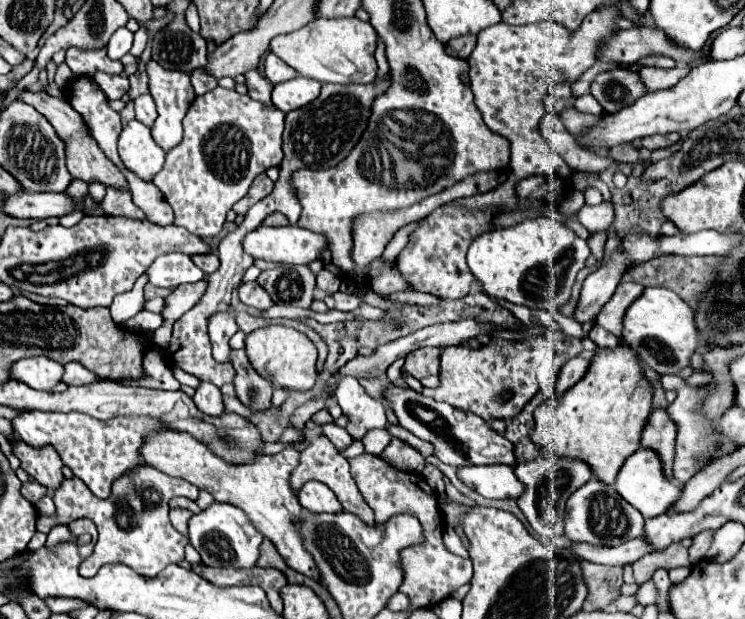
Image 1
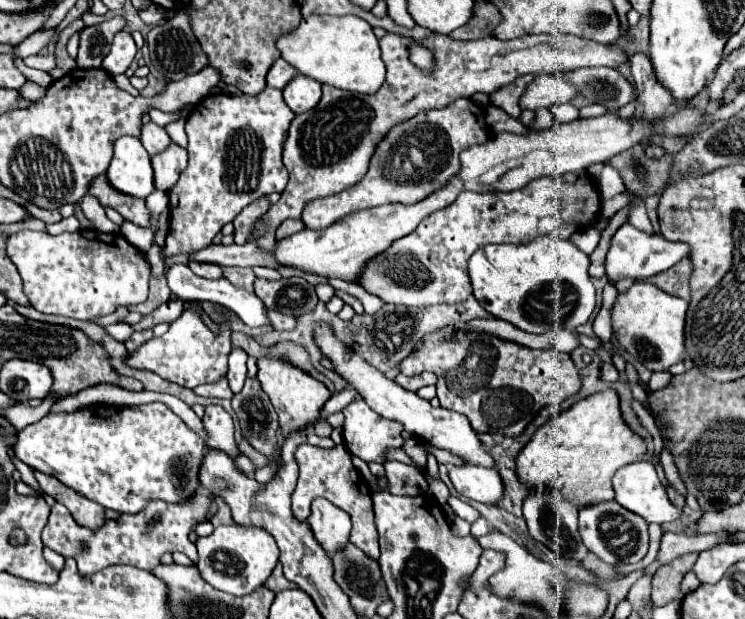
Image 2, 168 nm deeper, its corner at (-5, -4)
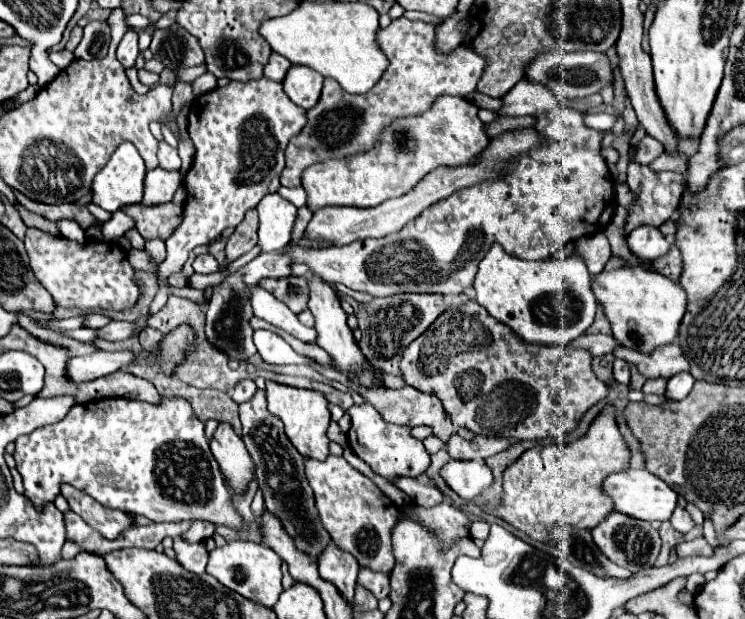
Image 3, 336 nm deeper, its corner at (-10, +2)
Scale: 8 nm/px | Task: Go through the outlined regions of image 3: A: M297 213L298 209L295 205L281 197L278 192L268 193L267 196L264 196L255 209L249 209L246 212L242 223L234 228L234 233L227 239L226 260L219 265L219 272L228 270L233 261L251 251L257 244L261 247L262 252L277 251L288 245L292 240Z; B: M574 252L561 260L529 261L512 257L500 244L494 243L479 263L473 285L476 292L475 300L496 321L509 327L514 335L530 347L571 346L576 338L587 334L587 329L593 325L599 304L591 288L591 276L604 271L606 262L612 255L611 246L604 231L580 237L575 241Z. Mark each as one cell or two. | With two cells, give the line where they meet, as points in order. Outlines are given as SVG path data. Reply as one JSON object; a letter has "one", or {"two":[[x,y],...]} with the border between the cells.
{"A":{"two":[[255,209],[258,217],[257,243]]},"B":{"two":[[574,253],[582,259],[590,276]]}}

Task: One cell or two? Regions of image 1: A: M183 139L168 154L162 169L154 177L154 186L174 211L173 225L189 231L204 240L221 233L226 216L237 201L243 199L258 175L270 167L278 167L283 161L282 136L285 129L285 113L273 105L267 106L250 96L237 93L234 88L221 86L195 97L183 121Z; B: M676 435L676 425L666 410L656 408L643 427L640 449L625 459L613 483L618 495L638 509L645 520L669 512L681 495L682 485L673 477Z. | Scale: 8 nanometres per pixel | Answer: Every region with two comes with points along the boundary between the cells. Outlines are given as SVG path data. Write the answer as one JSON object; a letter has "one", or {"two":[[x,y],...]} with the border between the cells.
{"A":"one","B":{"two":[[641,446],[648,447],[656,453],[661,462],[661,470],[670,480],[673,480]]}}

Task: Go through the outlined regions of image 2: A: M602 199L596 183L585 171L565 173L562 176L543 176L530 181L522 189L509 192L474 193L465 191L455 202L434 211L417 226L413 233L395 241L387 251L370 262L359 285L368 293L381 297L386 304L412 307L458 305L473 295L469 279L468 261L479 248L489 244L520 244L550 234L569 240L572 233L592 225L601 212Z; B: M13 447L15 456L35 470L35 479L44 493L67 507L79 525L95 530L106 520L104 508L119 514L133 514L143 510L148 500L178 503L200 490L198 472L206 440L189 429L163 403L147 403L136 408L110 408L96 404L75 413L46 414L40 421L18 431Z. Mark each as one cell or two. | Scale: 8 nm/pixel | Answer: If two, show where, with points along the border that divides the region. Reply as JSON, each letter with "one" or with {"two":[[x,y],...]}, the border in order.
{"A":"one","B":{"two":[[35,470],[51,474],[80,494],[104,507]]}}

